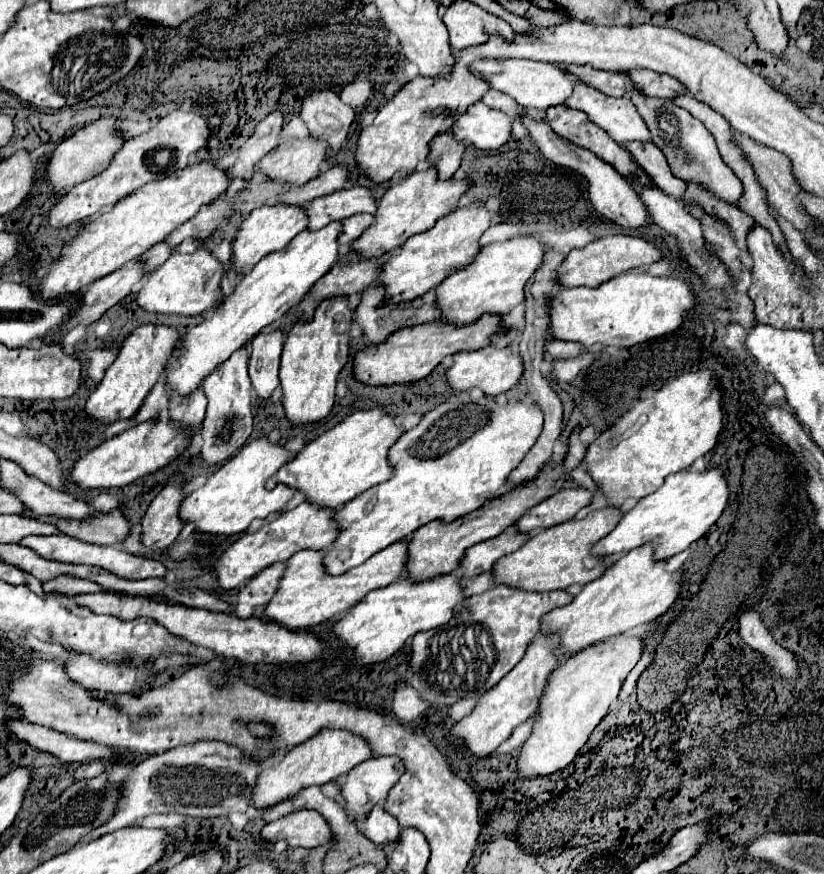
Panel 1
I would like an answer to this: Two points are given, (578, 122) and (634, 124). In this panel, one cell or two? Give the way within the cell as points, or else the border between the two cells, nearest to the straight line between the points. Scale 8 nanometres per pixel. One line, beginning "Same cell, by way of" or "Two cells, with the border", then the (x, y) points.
Two cells, with the border (565, 104), (569, 108), (579, 109), (581, 112), (586, 113), (588, 119), (593, 121), (593, 124), (608, 132), (608, 135), (614, 141), (624, 145)

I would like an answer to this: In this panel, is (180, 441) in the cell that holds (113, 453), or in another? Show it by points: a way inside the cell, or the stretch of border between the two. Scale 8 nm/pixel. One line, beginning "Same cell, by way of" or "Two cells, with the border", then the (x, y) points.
Same cell, by way of (112, 447), (139, 454), (161, 451)

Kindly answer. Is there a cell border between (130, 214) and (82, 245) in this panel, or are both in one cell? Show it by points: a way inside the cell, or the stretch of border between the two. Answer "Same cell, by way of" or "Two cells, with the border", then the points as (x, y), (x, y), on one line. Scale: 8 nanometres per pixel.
Same cell, by way of (128, 221)

